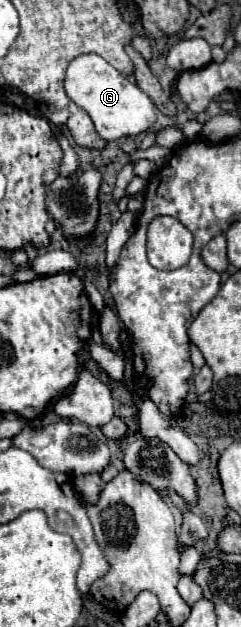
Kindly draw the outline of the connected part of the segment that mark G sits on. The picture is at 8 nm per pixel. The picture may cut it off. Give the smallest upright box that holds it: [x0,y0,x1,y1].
[64,53,156,141]

